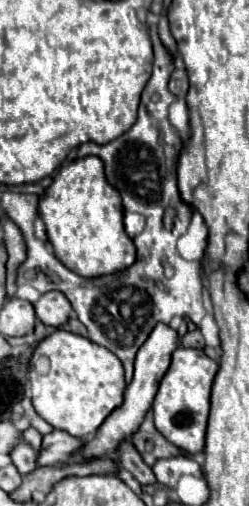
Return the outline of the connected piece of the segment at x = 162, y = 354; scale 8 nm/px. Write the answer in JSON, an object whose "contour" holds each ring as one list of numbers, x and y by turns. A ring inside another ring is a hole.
{"contour":[[157,324,153,328,153,332,149,334,149,338,145,340,145,344,139,348,137,358,135,358,135,376,133,382,127,386,125,390,125,400,119,408,115,408,109,418,101,424,101,428,97,430,97,434,85,442,85,446,81,448,81,456,83,458,101,458,105,454,111,454,117,450,119,442,123,442,125,438,129,438,131,434,137,432,139,424,145,418,145,412,151,408,157,386,161,384,161,378,165,376,165,372,169,370,169,362,171,362,171,354,173,350,179,346,179,334,177,330,173,330,169,324]]}

